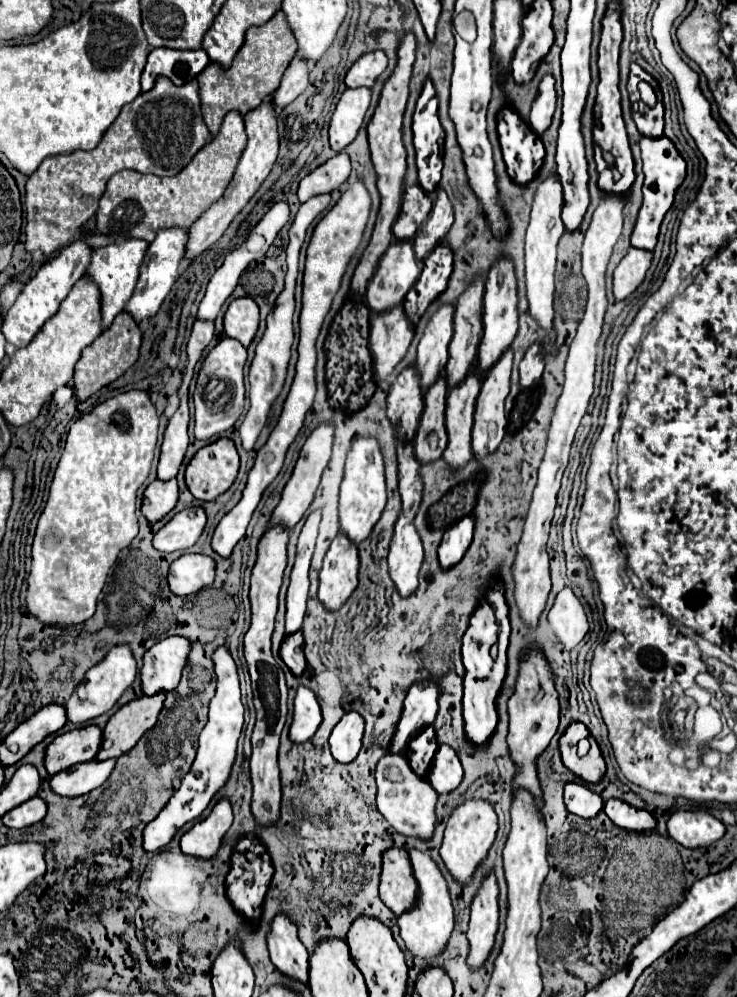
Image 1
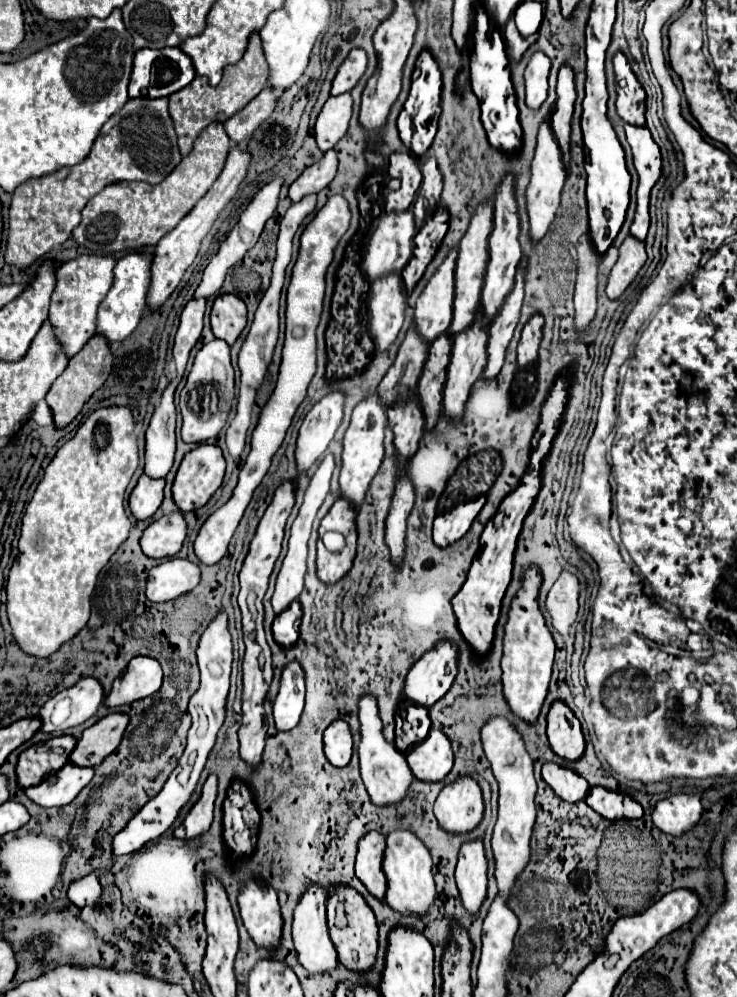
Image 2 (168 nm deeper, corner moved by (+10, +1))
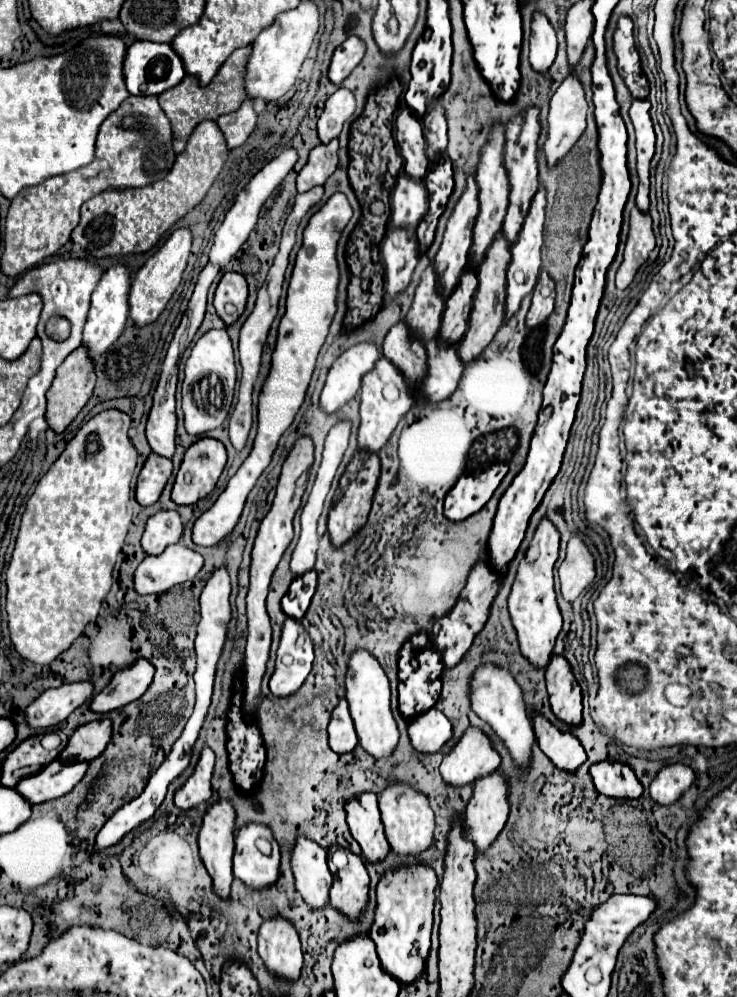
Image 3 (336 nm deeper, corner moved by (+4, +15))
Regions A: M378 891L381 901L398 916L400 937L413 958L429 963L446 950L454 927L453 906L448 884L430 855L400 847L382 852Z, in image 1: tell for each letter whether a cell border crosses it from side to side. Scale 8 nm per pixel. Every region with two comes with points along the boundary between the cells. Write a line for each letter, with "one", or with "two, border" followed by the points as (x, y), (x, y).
A: two, border (407, 851), (412, 875), (416, 881), (416, 899), (411, 908), (397, 915)

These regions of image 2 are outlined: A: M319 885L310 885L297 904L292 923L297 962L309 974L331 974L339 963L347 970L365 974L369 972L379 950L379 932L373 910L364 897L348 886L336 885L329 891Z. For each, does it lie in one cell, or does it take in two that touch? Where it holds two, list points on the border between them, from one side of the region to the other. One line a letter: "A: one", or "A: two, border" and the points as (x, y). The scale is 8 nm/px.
A: two, border (328, 898), (325, 903), (326, 925), (339, 962)

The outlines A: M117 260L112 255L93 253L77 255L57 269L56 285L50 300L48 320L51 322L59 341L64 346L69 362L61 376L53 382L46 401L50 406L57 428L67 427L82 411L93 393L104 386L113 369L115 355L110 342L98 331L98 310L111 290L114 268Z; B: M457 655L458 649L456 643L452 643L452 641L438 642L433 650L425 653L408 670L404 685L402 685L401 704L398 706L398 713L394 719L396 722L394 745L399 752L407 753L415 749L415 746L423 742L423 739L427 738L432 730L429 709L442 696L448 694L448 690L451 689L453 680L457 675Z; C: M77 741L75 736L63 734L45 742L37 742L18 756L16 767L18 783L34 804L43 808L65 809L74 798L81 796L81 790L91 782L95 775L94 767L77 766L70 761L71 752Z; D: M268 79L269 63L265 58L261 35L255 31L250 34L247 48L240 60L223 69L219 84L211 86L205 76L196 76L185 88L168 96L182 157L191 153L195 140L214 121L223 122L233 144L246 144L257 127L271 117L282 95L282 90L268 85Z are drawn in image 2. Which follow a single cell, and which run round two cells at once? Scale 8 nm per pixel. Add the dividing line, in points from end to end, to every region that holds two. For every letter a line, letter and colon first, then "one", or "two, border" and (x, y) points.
A: two, border (95, 332), (82, 346), (70, 359)
B: two, border (401, 703), (418, 704), (428, 709)
C: two, border (70, 761), (39, 783), (25, 789)
D: two, border (267, 85), (247, 105), (223, 122)

